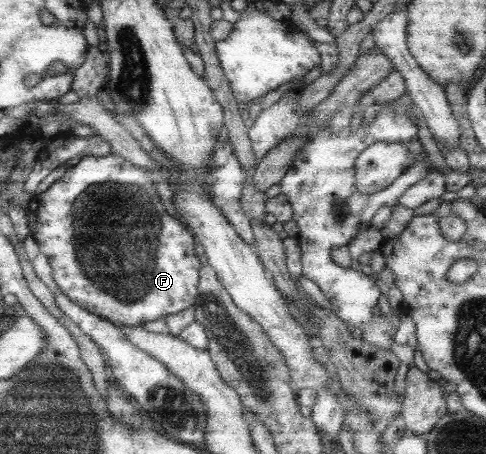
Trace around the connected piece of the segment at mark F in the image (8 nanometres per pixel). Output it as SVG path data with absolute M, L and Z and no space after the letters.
M113 154L85 156L75 166L69 167L63 176L59 180L55 180L45 192L33 194L31 200L23 209L27 216L30 234L37 242L41 254L47 257L52 280L58 290L71 299L72 303L77 304L79 308L85 309L111 323L119 323L125 326L143 325L144 322L151 322L151 320L161 318L161 316L178 313L184 308L193 306L195 302L200 263L193 248L193 236L180 221L174 220L166 214L154 189L155 184L141 168L132 166L129 161L122 160L119 156Z

